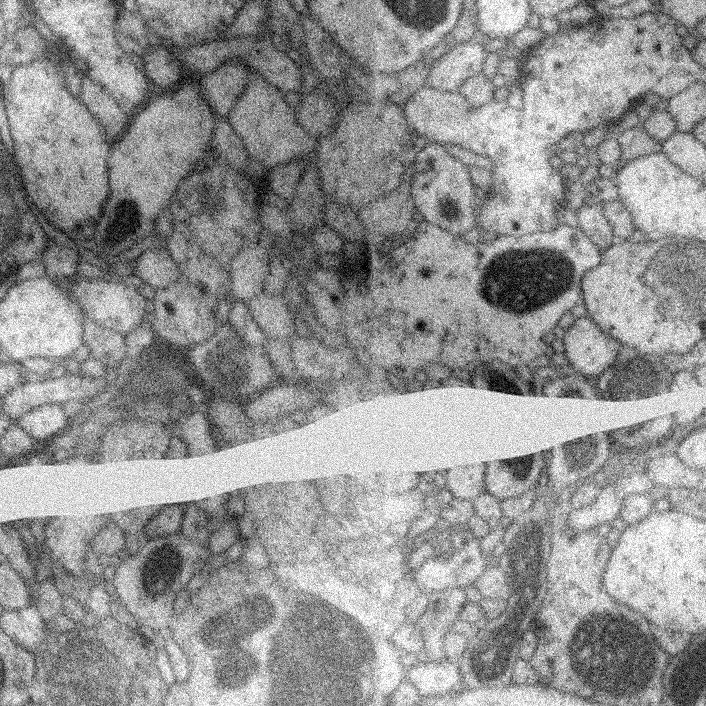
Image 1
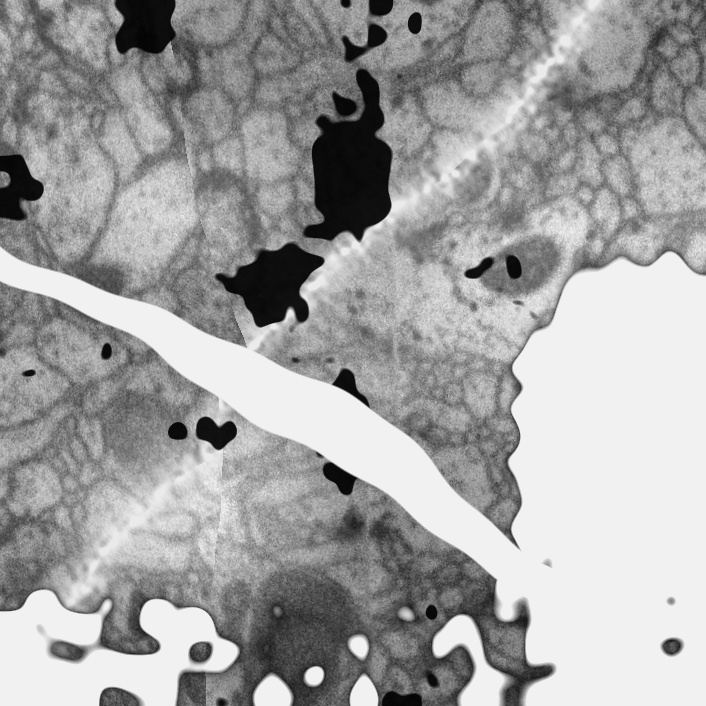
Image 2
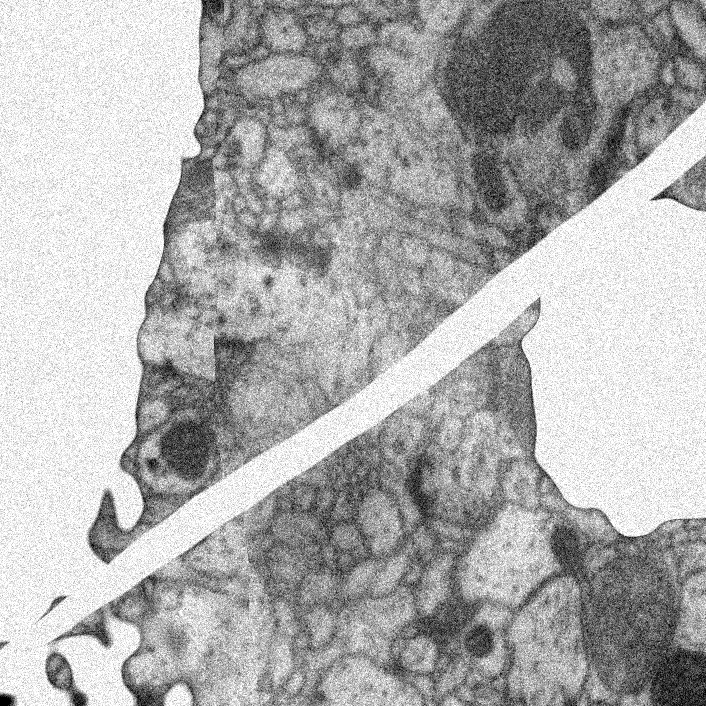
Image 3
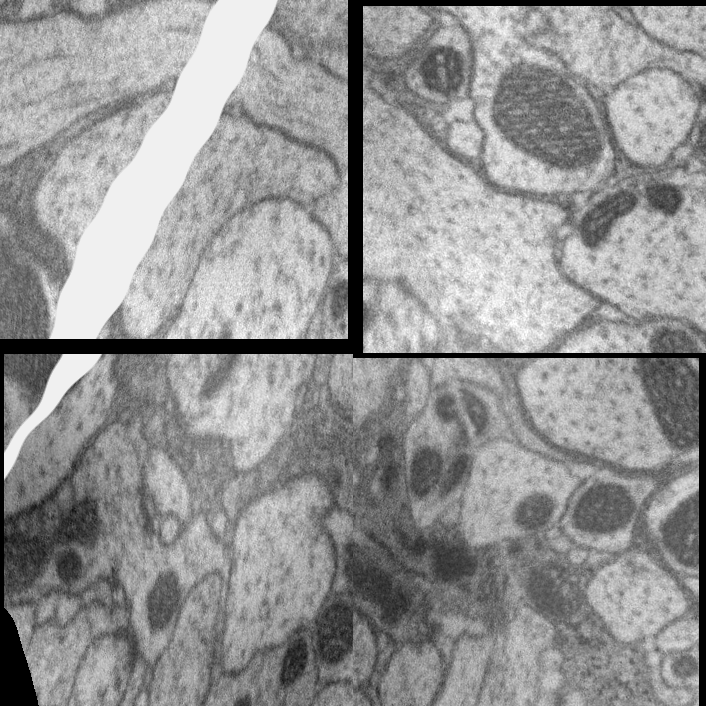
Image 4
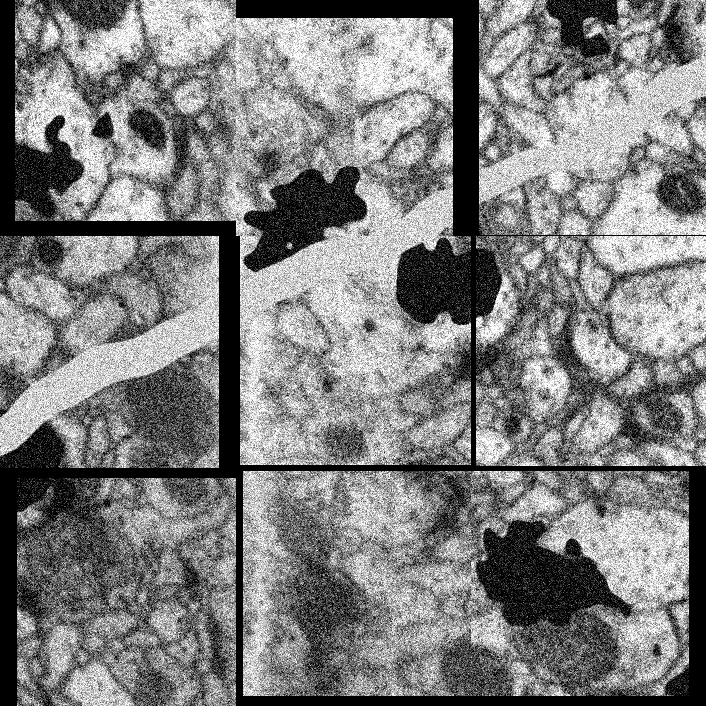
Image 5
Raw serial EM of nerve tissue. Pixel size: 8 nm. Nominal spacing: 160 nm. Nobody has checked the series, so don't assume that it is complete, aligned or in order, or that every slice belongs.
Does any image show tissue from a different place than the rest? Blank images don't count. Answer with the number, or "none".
4

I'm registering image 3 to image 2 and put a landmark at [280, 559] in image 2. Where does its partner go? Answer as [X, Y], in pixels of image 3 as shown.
[474, 147]

